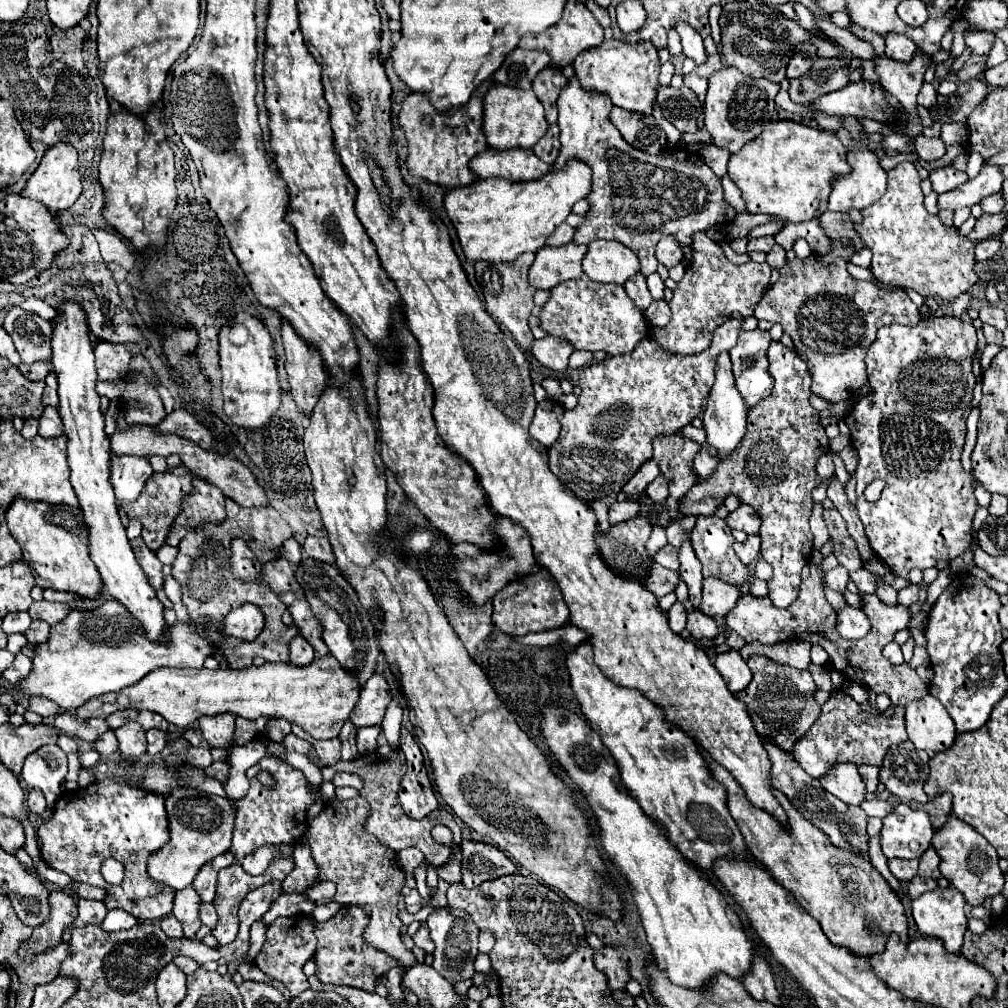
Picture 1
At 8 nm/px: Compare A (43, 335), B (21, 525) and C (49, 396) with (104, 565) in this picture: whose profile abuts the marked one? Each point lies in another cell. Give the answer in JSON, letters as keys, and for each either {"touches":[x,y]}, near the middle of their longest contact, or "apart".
{"A":{"touches":[50,341]},"B":{"touches":[88,549]},"C":{"touches":[56,386]}}

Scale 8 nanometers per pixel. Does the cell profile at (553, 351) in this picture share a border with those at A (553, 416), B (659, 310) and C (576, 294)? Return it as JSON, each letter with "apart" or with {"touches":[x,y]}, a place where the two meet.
{"A":"apart","B":"apart","C":{"touches":[563,339]}}

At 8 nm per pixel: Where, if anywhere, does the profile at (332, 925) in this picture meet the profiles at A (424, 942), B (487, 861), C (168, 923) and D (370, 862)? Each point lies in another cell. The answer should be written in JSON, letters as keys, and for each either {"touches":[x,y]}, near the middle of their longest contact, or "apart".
{"A":"apart","B":"apart","C":"apart","D":{"touches":[378,946]}}

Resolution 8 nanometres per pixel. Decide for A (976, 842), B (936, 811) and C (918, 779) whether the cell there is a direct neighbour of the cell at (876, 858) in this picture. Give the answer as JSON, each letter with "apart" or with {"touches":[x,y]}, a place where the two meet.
{"A":"apart","B":"apart","C":"apart"}

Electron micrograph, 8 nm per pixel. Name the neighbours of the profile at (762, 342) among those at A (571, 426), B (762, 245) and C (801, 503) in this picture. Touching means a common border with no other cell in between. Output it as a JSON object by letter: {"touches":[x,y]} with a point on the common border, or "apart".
{"A":{"touches":[739,334]},"B":"apart","C":{"touches":[770,374]}}

